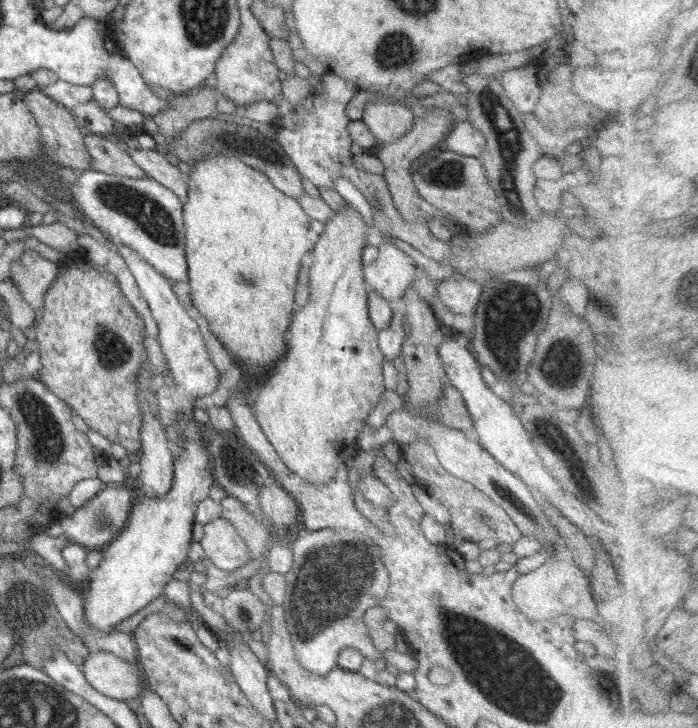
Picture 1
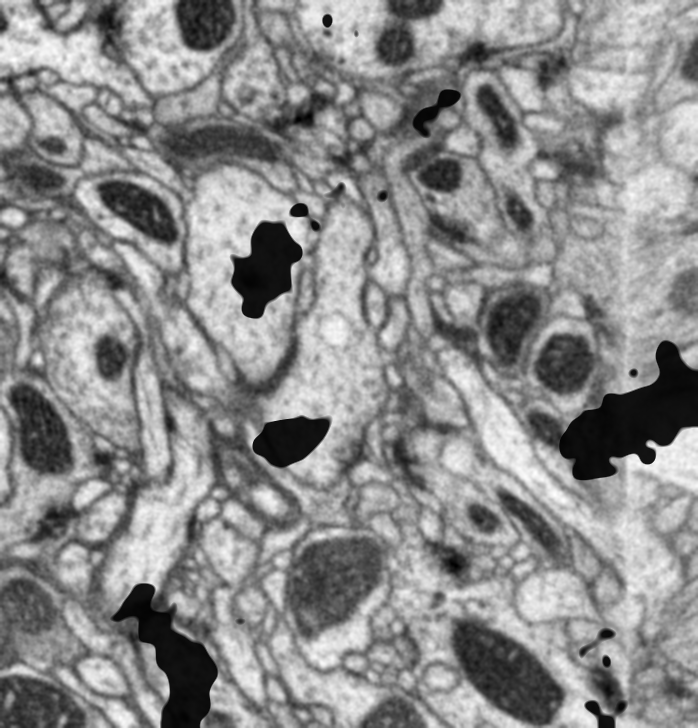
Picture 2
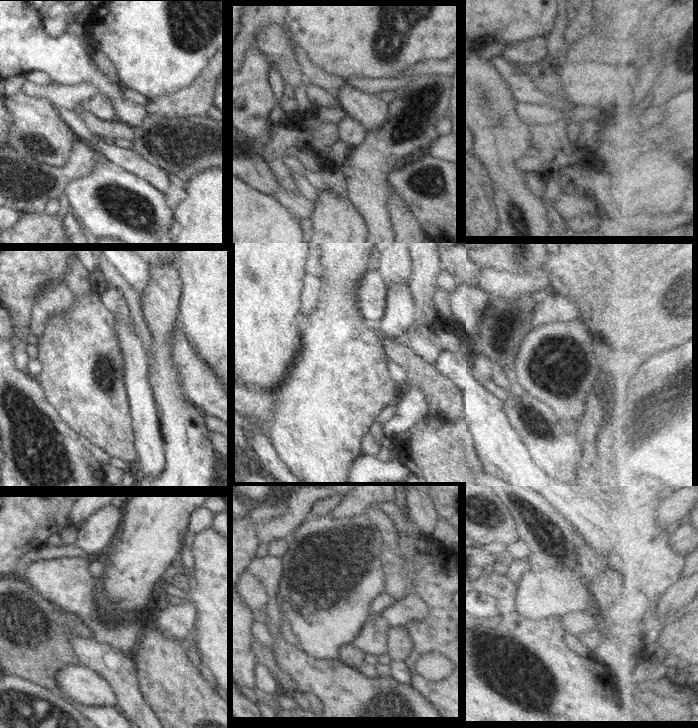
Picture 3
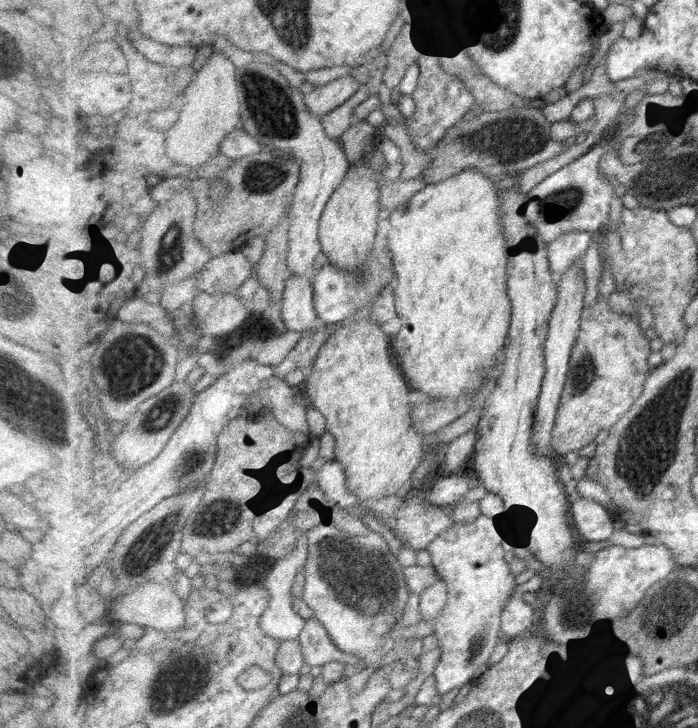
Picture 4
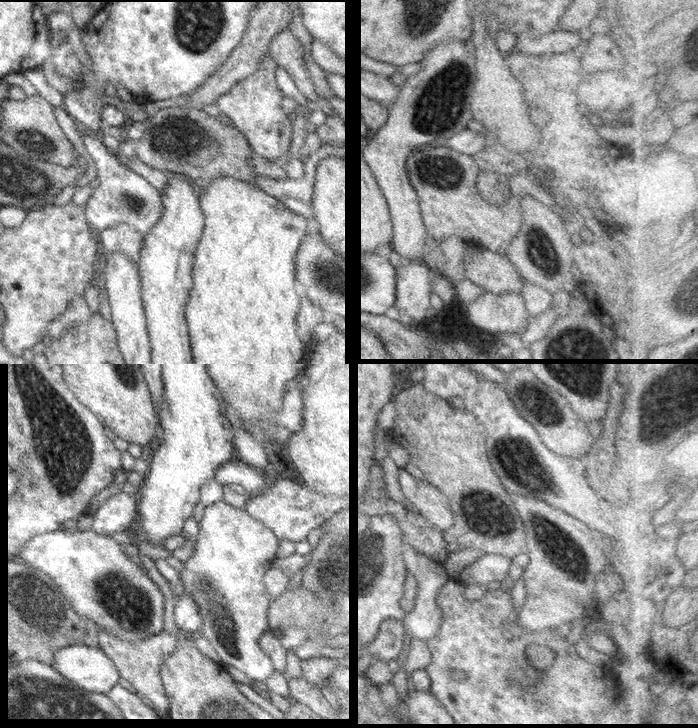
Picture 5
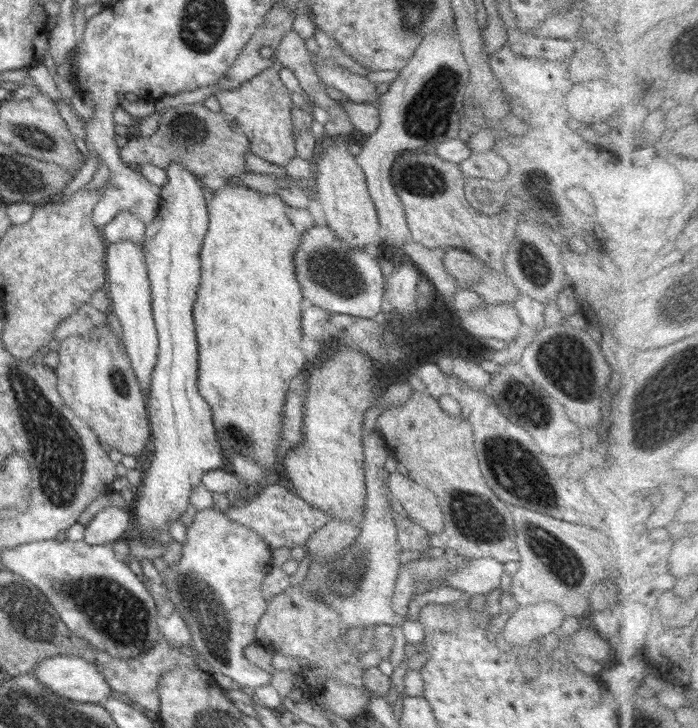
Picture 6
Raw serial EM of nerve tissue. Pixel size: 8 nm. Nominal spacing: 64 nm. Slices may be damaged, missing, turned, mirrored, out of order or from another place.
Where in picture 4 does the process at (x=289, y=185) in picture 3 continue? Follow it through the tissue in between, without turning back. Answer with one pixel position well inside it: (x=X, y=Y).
(x=415, y=161)

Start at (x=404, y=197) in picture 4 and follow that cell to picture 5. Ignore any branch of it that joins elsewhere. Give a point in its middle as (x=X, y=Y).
(x=303, y=189)

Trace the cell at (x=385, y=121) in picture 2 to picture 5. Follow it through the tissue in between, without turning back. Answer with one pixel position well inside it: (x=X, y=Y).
(x=378, y=88)

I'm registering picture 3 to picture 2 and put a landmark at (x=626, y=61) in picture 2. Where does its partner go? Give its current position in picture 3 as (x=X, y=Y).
(x=621, y=54)

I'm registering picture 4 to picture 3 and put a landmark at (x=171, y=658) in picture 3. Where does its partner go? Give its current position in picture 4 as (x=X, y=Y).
(x=520, y=647)

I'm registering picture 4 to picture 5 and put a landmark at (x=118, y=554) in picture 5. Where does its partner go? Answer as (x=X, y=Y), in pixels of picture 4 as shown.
(x=587, y=563)

